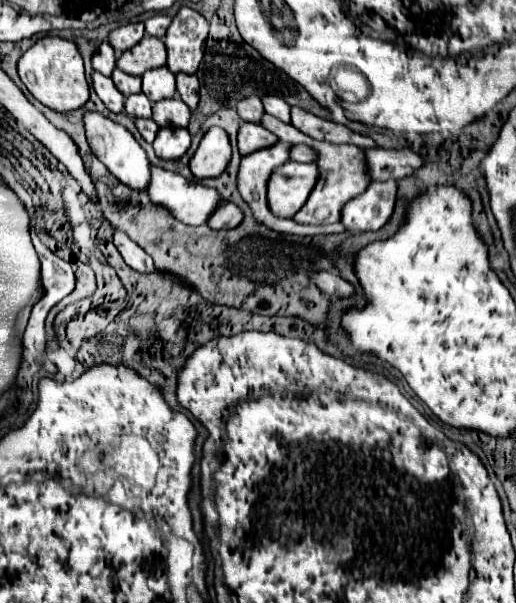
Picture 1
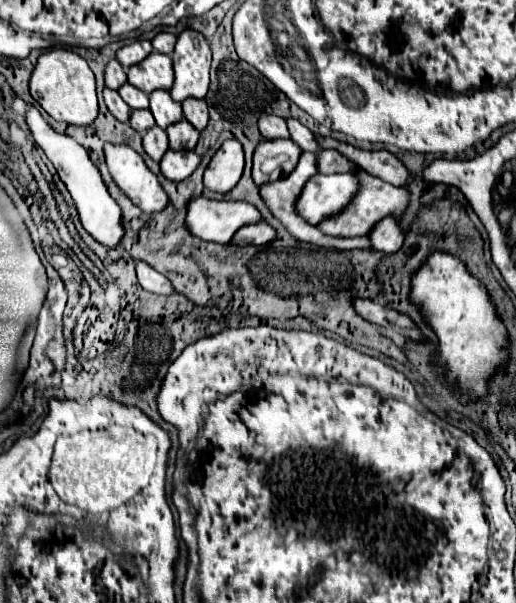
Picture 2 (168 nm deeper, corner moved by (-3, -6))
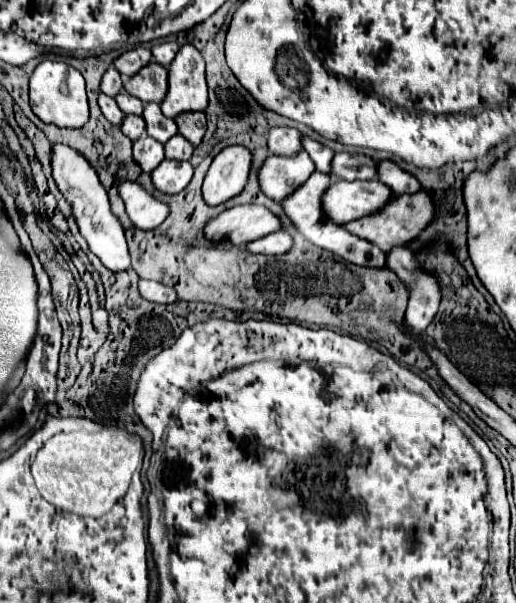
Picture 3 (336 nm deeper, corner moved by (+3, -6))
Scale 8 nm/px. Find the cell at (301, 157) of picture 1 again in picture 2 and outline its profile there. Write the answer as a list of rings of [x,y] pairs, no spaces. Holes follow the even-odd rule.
[[[321,150],[317,156],[317,168],[319,174],[335,174],[335,172],[353,172],[357,166],[337,150]]]

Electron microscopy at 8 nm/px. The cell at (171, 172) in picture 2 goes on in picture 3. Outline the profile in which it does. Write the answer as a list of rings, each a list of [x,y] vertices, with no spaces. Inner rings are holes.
[[[163,160],[153,170],[153,186],[163,194],[179,194],[193,176],[193,166],[189,162],[173,162]]]

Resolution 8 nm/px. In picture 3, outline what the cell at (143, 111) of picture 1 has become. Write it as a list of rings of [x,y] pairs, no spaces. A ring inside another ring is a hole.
[[[127,114],[127,116],[123,118],[121,130],[123,130],[123,134],[125,134],[125,136],[129,136],[129,138],[135,142],[141,134],[145,134],[145,120],[143,120],[143,116]]]

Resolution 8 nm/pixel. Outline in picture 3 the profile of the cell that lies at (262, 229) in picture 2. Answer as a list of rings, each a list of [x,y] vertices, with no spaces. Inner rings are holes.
[[[279,230],[273,232],[261,240],[255,240],[251,244],[247,244],[247,250],[253,254],[269,254],[269,256],[281,256],[287,254],[293,246],[293,238],[287,230]]]

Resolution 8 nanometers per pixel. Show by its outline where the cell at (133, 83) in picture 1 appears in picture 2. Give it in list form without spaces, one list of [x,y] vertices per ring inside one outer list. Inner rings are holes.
[[[123,84],[117,92],[131,108],[149,108],[149,96],[145,92],[141,92],[139,88],[135,88],[131,84]]]

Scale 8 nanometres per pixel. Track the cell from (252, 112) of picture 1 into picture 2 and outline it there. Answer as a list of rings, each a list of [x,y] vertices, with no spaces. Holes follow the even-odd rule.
[[[261,116],[259,122],[259,132],[263,138],[267,140],[277,140],[277,138],[289,138],[289,132],[287,132],[287,126],[285,126],[285,120],[279,118],[279,116]]]

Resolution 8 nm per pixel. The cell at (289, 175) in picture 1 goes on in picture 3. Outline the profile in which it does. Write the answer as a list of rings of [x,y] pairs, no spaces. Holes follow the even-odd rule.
[[[333,178],[333,184],[323,198],[323,210],[333,222],[347,224],[361,216],[371,216],[389,200],[389,196],[393,196],[391,188],[379,180],[347,182]]]

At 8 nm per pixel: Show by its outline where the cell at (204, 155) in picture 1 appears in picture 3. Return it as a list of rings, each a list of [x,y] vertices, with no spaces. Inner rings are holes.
[[[227,146],[213,158],[203,182],[203,198],[209,206],[219,206],[245,190],[251,158],[245,146]]]

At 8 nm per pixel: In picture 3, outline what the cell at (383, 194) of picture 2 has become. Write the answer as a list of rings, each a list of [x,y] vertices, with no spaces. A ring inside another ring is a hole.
[[[415,192],[415,194],[395,194],[383,210],[379,210],[377,214],[373,216],[365,216],[361,220],[355,220],[355,222],[349,222],[345,224],[345,228],[363,238],[363,240],[369,240],[371,244],[379,246],[383,252],[389,252],[389,248],[397,246],[397,244],[407,244],[411,240],[417,240],[419,234],[433,222],[435,218],[435,206],[433,206],[433,200],[429,198],[427,192]]]

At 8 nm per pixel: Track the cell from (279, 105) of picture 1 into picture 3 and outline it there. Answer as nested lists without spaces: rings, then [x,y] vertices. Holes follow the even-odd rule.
[[[305,136],[305,140],[303,140],[303,144],[305,144],[307,154],[309,154],[311,160],[315,162],[317,170],[319,170],[319,172],[325,172],[325,174],[331,174],[331,160],[333,160],[335,152],[333,152],[331,148],[327,148],[327,146],[323,146],[323,144],[319,144],[319,142],[307,138],[307,136]]]

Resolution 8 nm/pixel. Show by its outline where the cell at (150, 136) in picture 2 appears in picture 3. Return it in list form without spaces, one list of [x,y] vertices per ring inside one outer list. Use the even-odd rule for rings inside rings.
[[[147,134],[141,136],[141,140],[133,142],[133,158],[141,166],[143,172],[151,174],[161,162],[163,162],[163,144],[157,144],[157,140],[149,138]]]

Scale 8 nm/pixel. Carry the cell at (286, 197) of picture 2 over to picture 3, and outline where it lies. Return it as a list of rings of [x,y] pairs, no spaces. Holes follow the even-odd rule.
[[[313,172],[311,178],[293,192],[293,196],[289,196],[287,200],[281,202],[285,214],[291,218],[291,222],[297,226],[297,230],[309,240],[313,242],[315,246],[323,248],[323,250],[329,250],[333,252],[335,256],[341,256],[343,260],[351,262],[351,264],[357,264],[357,266],[369,266],[369,268],[385,268],[385,254],[369,244],[367,240],[361,240],[357,236],[353,236],[351,232],[347,232],[343,226],[331,222],[325,214],[323,214],[323,194],[329,190],[329,184],[331,184],[331,178],[327,174],[321,174],[321,172]]]

